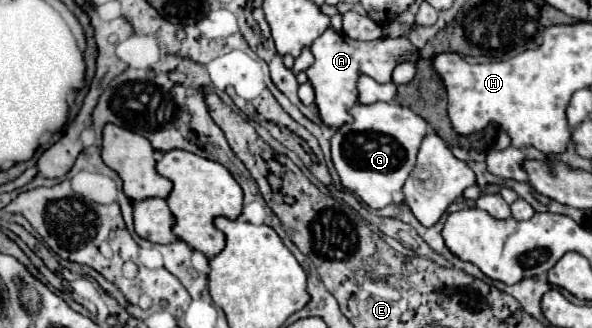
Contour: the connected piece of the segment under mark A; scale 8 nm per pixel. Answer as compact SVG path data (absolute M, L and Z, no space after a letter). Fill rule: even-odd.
M331 27L311 45L311 53L315 55L315 63L307 69L307 75L315 89L315 103L323 123L335 129L339 129L343 123L351 123L349 109L357 105L357 79L361 75L369 75L377 83L389 83L391 73L401 57L413 53L413 61L419 59L419 51L407 39L383 37L377 41L355 41L343 33L333 31Z

